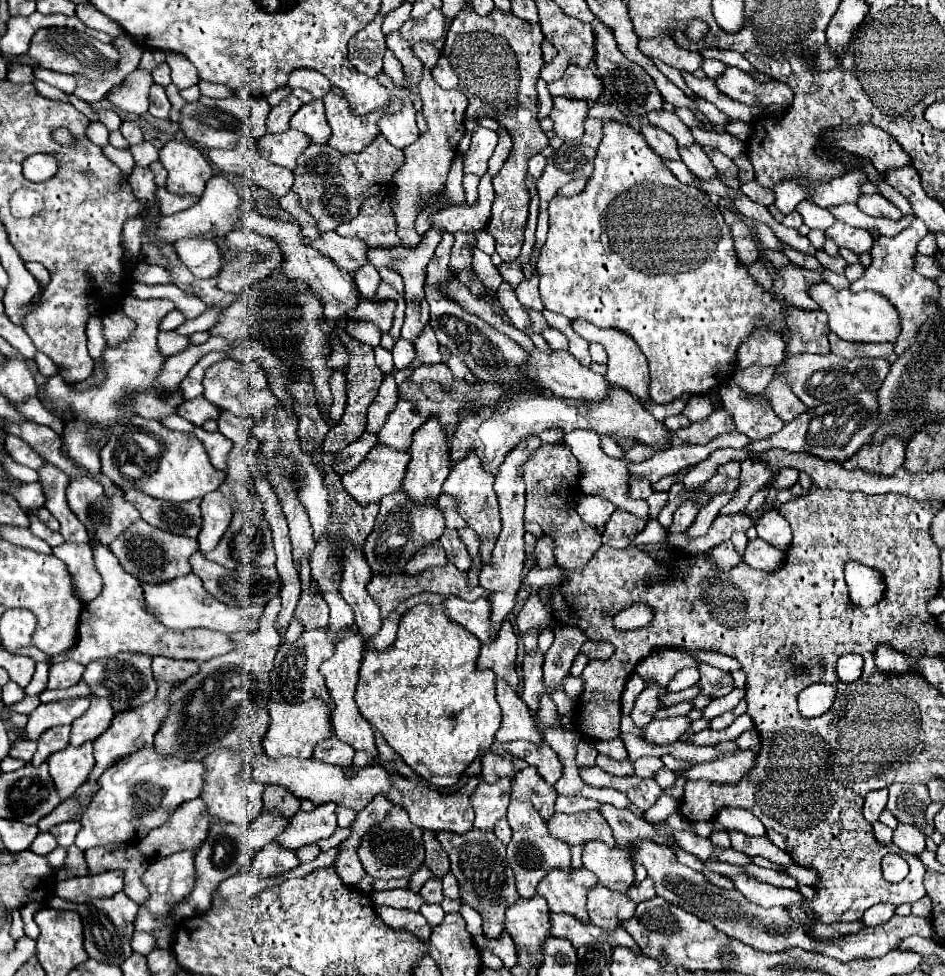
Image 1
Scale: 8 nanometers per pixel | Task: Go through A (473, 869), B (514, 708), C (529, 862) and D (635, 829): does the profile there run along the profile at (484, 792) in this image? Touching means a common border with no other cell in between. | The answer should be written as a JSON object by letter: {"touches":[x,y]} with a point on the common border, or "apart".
{"A":{"touches":[482,830]},"B":"apart","C":{"touches":[507,807]},"D":"apart"}

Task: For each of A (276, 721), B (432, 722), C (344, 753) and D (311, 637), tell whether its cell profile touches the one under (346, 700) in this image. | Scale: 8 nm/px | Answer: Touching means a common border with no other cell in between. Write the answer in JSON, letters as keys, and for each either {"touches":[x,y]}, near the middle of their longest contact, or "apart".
{"A":{"touches":[331,721]},"B":{"touches":[355,692]},"C":{"touches":[345,741]},"D":{"touches":[324,675]}}

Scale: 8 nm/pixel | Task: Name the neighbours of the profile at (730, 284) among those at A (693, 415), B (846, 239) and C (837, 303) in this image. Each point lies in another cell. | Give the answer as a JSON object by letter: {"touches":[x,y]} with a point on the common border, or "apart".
{"A":{"touches":[698,393]},"B":"apart","C":"apart"}

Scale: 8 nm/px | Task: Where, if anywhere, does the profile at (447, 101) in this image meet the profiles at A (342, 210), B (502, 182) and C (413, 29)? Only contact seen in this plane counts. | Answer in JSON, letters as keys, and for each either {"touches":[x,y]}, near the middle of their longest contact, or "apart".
{"A":{"touches":[398,171]},"B":{"touches":[449,88]},"C":{"touches":[421,41]}}

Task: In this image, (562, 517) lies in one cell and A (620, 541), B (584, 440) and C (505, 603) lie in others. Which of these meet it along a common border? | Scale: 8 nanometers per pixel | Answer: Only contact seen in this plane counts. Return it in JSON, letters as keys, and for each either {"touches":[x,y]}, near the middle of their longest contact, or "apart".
{"A":{"touches":[601,537]},"B":{"touches":[571,452]},"C":{"touches":[523,481]}}

